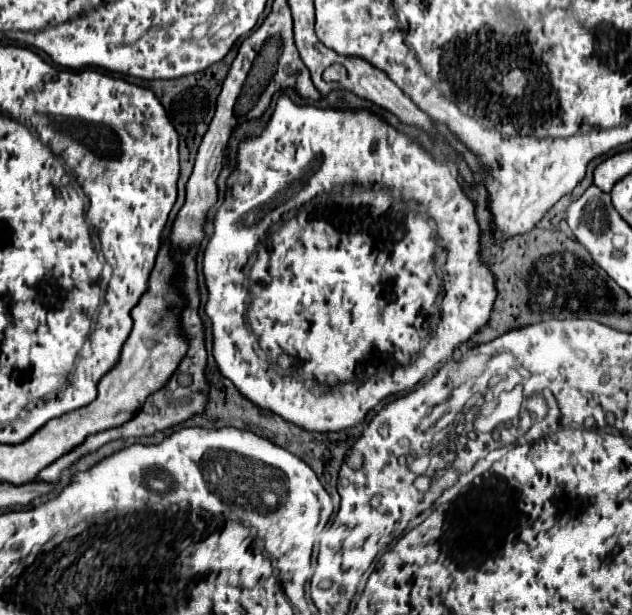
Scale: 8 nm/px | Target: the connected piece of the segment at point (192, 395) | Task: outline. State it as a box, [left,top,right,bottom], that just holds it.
[36,270,208,480]

